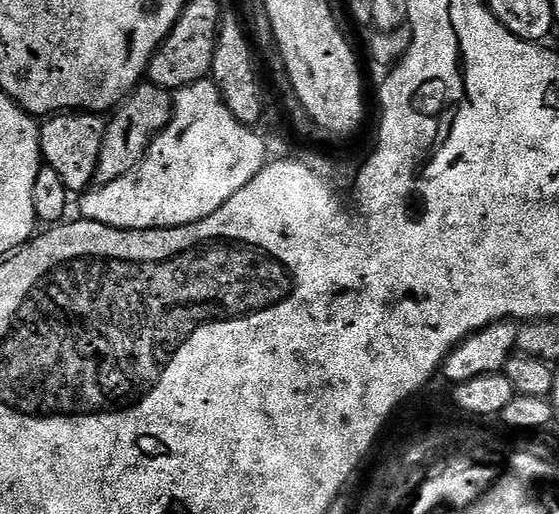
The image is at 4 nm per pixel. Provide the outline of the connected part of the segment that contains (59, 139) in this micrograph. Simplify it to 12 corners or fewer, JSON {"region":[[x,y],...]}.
{"region":[[104,116],[42,120],[39,153],[68,191],[95,183]]}

